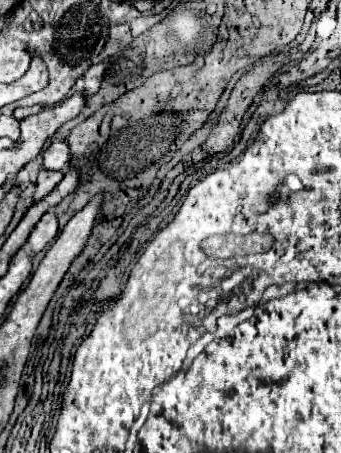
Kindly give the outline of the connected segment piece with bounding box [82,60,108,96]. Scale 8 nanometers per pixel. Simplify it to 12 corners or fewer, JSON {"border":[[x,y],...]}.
{"border":[[108,60],[92,66],[82,76],[86,96],[96,94],[102,76],[108,68]]}

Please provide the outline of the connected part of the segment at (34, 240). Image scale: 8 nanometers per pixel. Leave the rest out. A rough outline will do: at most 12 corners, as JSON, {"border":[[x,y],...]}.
{"border":[[48,210],[30,232],[32,252],[44,250],[58,234],[58,218]]}

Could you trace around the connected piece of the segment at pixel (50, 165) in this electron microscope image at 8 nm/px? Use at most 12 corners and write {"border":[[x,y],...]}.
{"border":[[56,140],[44,152],[44,168],[66,172],[70,150]]}

